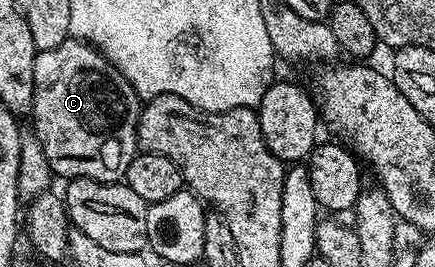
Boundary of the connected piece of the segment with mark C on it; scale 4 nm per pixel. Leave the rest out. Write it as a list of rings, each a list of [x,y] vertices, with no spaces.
[[[69,38],[66,42],[62,42],[62,46],[58,46],[54,50],[37,52],[36,61],[34,62],[34,102],[32,103],[30,121],[32,120],[33,126],[36,127],[33,128],[34,134],[42,142],[42,150],[46,150],[46,158],[50,161],[53,173],[57,177],[75,178],[77,176],[85,176],[91,180],[101,180],[104,184],[117,183],[123,177],[125,170],[130,166],[132,159],[138,155],[136,127],[138,126],[141,107],[141,98],[134,90],[131,82],[93,45],[85,44],[82,40]]]

